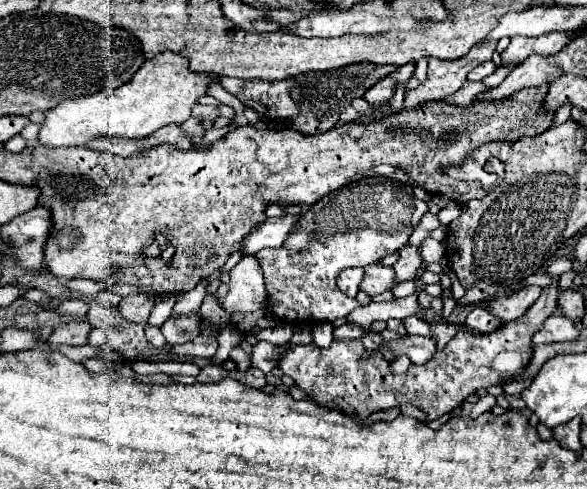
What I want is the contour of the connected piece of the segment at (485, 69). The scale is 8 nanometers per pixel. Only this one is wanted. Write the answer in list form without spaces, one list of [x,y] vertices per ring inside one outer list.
[[[488,60],[488,62],[480,64],[480,66],[476,66],[476,68],[474,68],[474,70],[468,74],[468,80],[472,80],[472,82],[478,82],[478,80],[482,80],[482,78],[490,76],[494,70],[496,70],[496,64],[494,64],[492,60]]]

